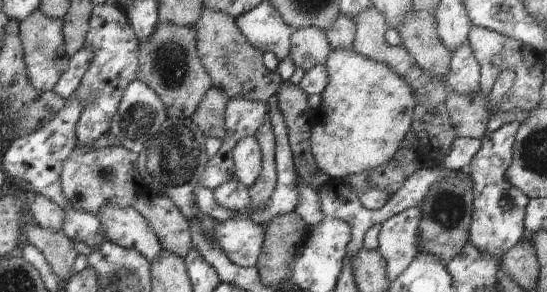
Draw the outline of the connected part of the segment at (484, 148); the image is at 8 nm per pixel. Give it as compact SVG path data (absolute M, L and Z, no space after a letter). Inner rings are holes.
M518 122L505 123L499 129L492 128L481 137L481 146L464 172L473 183L474 213L470 224L469 242L479 251L501 258L520 240L525 238L525 209L530 199L509 183L506 177L511 165L513 143L519 129Z

